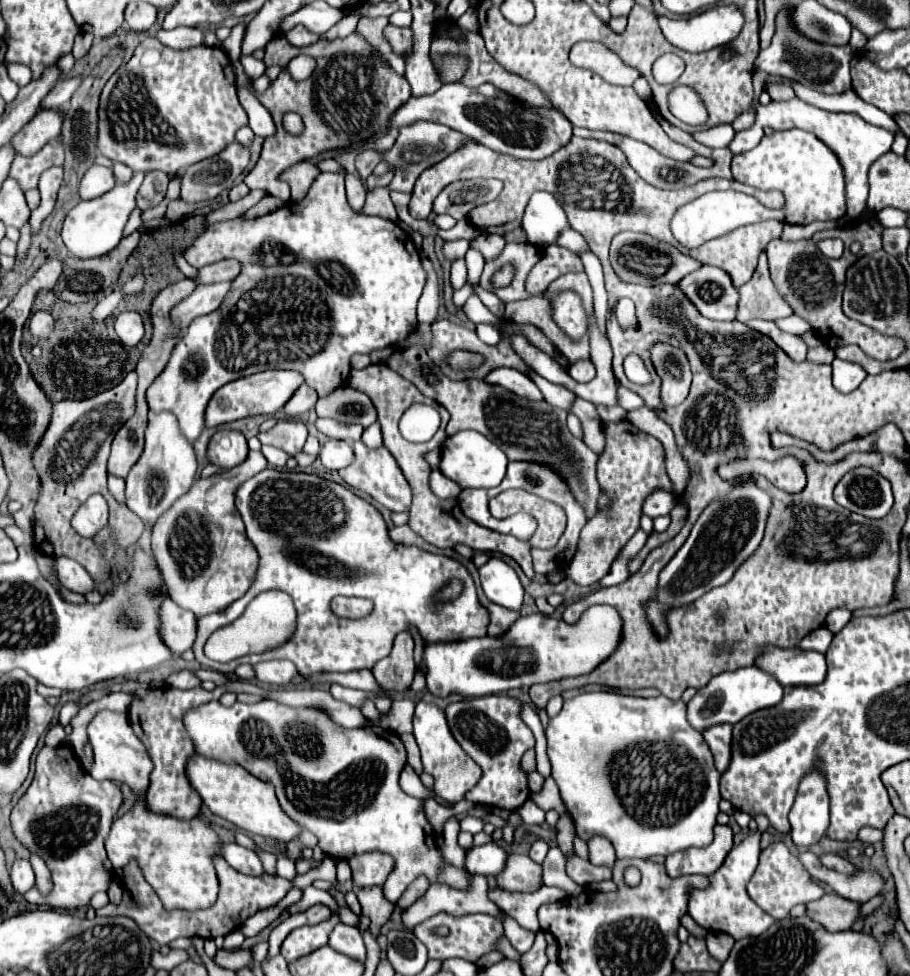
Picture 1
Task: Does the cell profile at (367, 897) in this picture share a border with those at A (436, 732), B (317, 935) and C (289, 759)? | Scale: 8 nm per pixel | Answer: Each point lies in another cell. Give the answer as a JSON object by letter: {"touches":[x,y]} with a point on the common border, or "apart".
{"A":"apart","B":"apart","C":{"touches":[385,897]}}

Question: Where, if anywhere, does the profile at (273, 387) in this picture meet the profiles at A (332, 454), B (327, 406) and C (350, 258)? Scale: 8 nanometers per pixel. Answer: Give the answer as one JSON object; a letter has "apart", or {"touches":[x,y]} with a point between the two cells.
{"A":"apart","B":"apart","C":{"touches":[249,375]}}

